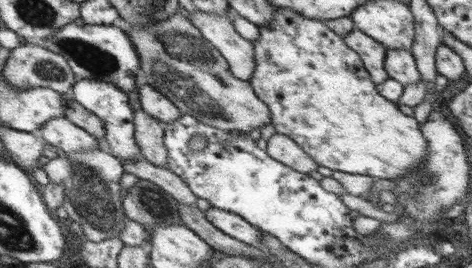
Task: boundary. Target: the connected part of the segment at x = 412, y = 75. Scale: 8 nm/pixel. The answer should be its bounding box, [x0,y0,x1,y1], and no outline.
[384,49,422,87]

